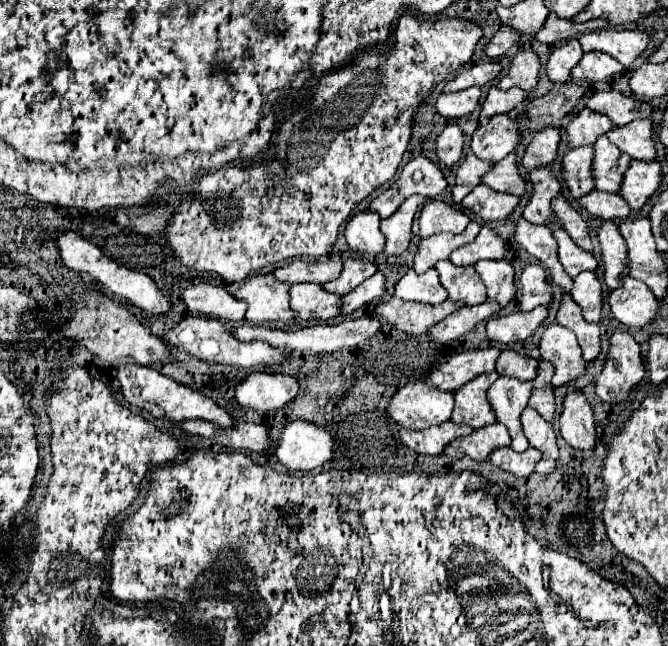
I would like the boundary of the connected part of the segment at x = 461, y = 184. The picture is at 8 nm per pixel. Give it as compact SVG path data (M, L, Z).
M468 153L456 173L456 185L452 189L454 203L460 203L476 185L480 185L482 175L486 175L486 171L490 171L490 167L492 167L490 163L478 159L474 153Z

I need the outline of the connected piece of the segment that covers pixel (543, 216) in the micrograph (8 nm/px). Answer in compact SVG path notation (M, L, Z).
M540 167L530 171L530 181L532 181L532 199L524 209L524 217L530 223L536 225L548 225L548 223L558 223L558 217L552 211L552 199L560 195L560 181L554 177L550 167Z

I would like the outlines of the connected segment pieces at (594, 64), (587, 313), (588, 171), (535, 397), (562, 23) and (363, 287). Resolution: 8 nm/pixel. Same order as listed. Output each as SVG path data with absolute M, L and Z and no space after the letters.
M588 51L586 55L590 55L590 57L582 57L582 61L572 69L572 77L576 79L576 81L592 81L592 83L596 83L596 81L602 81L602 79L606 79L606 77L610 77L610 75L616 75L616 73L622 73L624 71L624 67L618 63L618 61L614 61L610 55L606 55L606 53L602 53L602 51Z
M582 271L574 279L574 287L570 291L572 299L582 307L584 319L590 323L600 321L602 311L602 285L592 271Z
M576 147L564 155L564 181L574 199L580 199L582 195L594 191L592 161L594 161L592 147Z
M534 387L528 405L532 409L536 409L542 415L542 419L552 421L554 419L554 409L556 409L552 387Z
M550 13L544 27L536 33L536 39L540 43L546 43L546 45L554 45L558 41L568 41L572 37L576 37L578 33L582 31L580 25L576 25L574 21L570 19L560 19L558 15Z
M378 271L342 299L342 311L354 313L354 311L358 311L358 309L362 309L374 301L380 301L384 295L386 295L386 279Z

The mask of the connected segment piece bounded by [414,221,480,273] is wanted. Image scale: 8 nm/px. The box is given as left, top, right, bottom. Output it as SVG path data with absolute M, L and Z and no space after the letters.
M472 221L458 235L454 235L454 233L438 233L438 235L422 239L420 245L418 245L418 251L414 255L414 271L424 273L424 271L432 269L440 259L448 259L454 249L474 241L478 231L480 231L480 225L476 221Z

